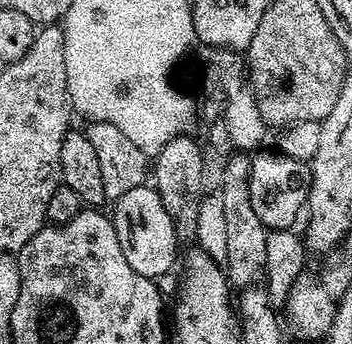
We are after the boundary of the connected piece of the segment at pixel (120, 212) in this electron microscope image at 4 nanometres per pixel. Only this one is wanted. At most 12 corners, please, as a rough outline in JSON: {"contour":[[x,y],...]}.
{"contour":[[148,184],[112,208],[131,271],[168,274],[179,242]]}

